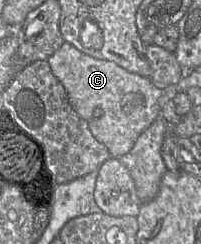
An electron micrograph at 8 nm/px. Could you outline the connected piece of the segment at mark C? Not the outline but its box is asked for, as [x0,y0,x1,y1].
[47,41,163,158]

